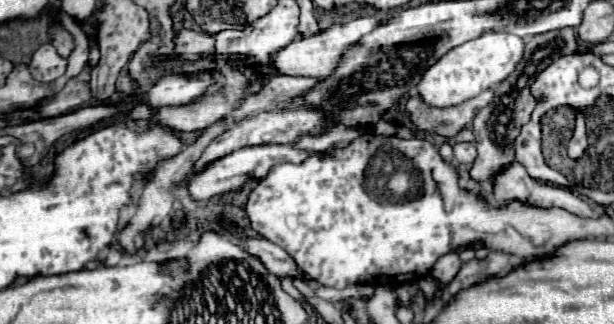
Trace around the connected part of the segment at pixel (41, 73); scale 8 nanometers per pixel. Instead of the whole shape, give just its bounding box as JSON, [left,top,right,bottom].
[30,44,66,82]

